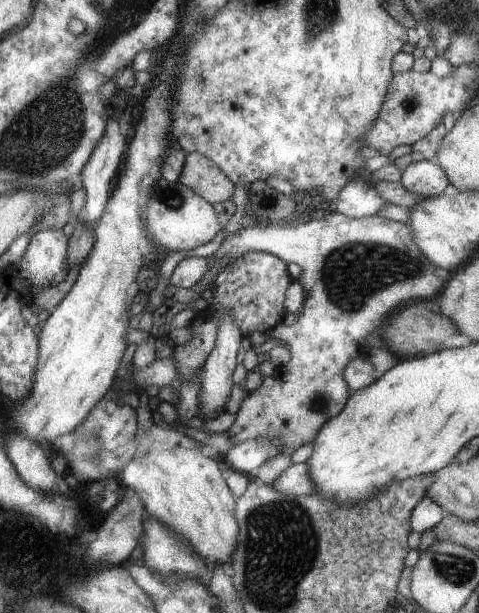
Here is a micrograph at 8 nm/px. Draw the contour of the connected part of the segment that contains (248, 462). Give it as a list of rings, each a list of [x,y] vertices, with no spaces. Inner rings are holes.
[[[247,441],[240,445],[231,446],[224,453],[227,464],[231,468],[252,478],[255,472],[267,459],[281,453],[276,443],[268,441]]]

